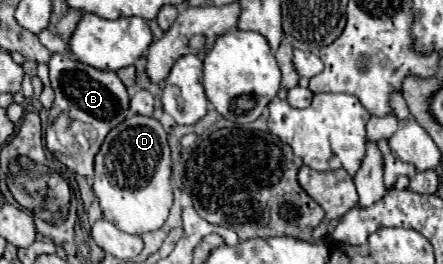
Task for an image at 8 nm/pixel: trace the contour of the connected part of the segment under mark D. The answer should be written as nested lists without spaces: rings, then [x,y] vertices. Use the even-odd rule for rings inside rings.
[[[144,115],[126,117],[106,135],[94,159],[94,193],[104,219],[132,235],[160,229],[172,207],[170,167],[168,135],[162,123]]]

